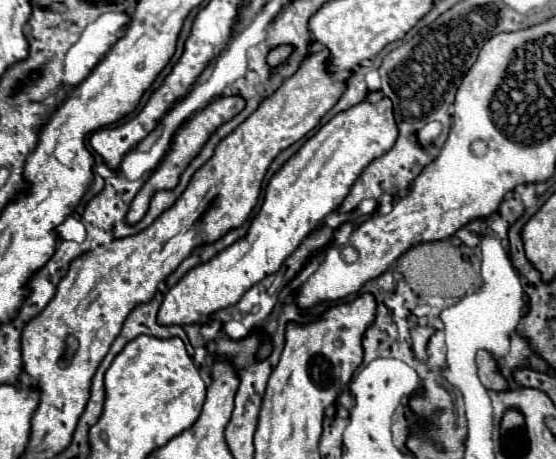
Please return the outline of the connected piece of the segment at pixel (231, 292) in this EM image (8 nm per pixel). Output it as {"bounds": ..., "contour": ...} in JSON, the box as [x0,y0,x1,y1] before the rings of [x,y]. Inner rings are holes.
{"bounds":[157,98,397,326],"contour":[[[381,98],[377,104],[365,100],[337,114],[271,178],[261,210],[253,218],[247,236],[213,256],[209,262],[189,270],[165,294],[157,312],[157,322],[161,322],[161,326],[197,324],[201,316],[237,304],[251,286],[261,282],[265,276],[275,274],[285,258],[297,250],[303,238],[319,228],[327,214],[341,206],[363,168],[371,160],[389,152],[395,140],[397,126],[389,98]]]}

